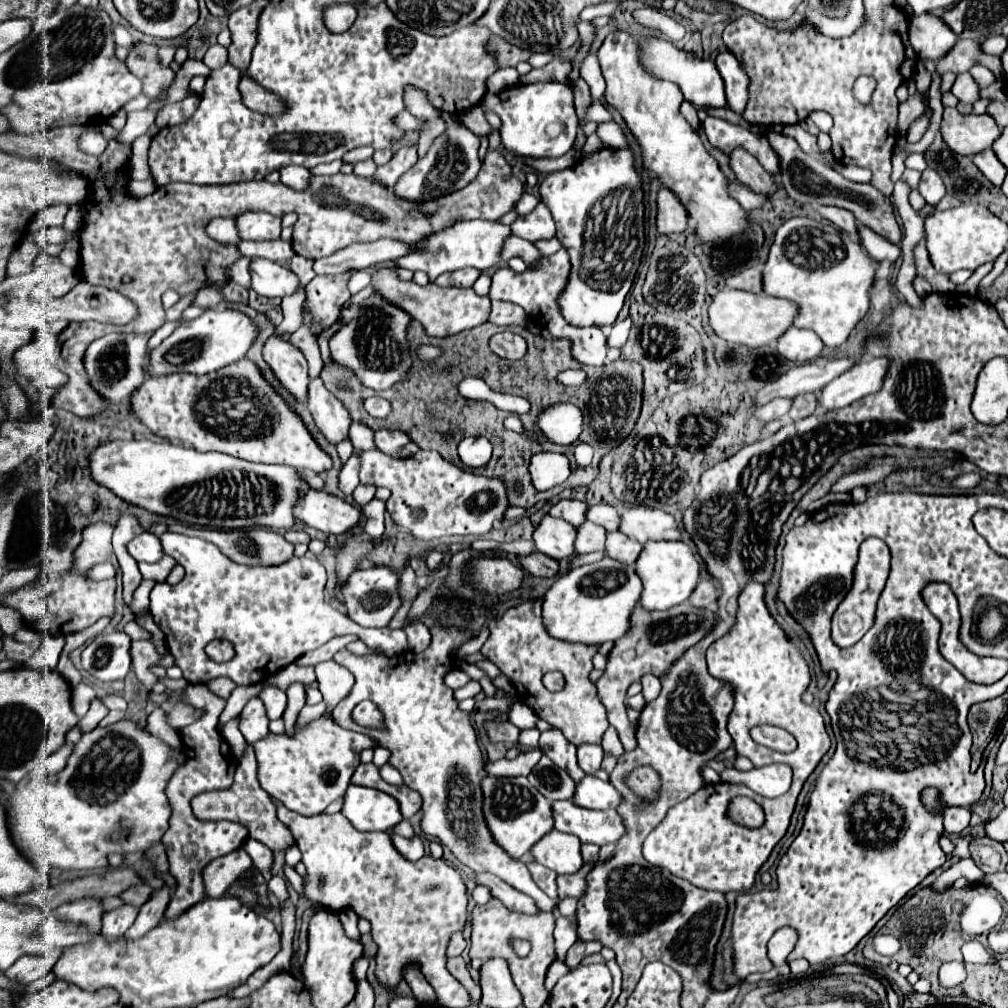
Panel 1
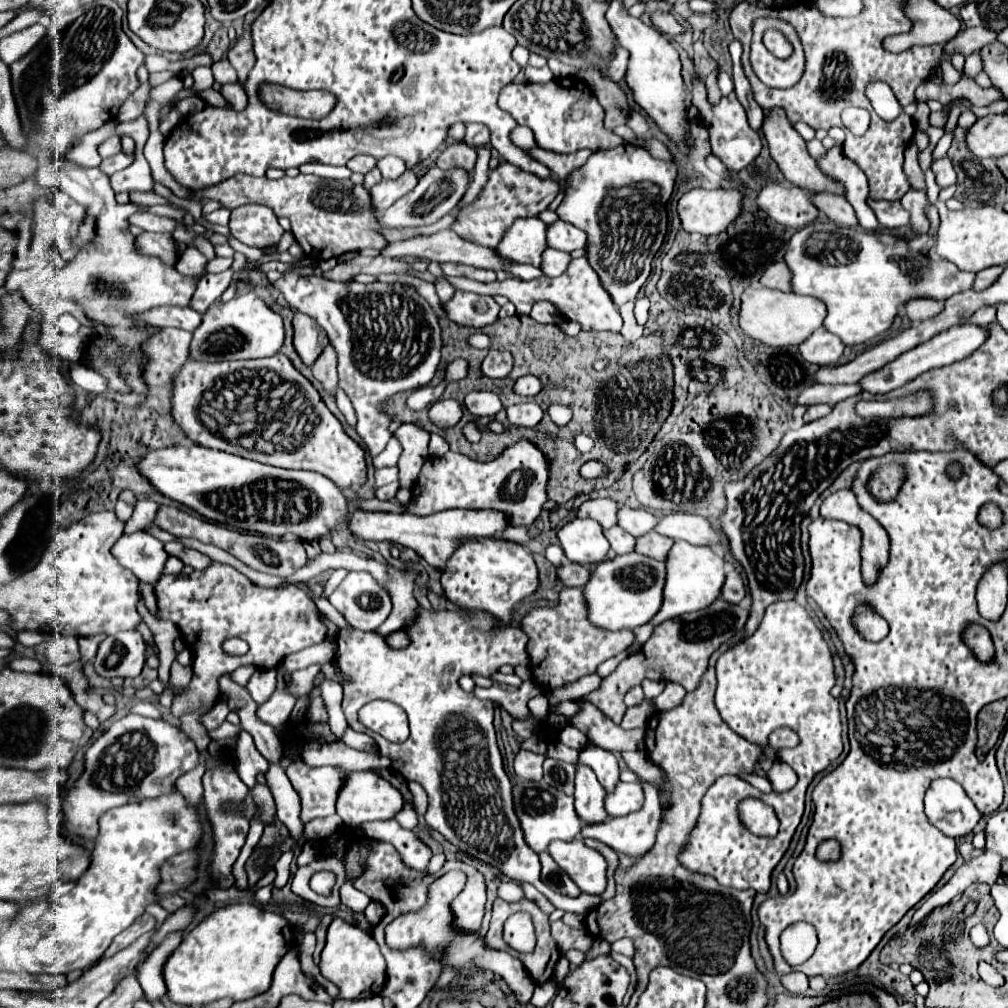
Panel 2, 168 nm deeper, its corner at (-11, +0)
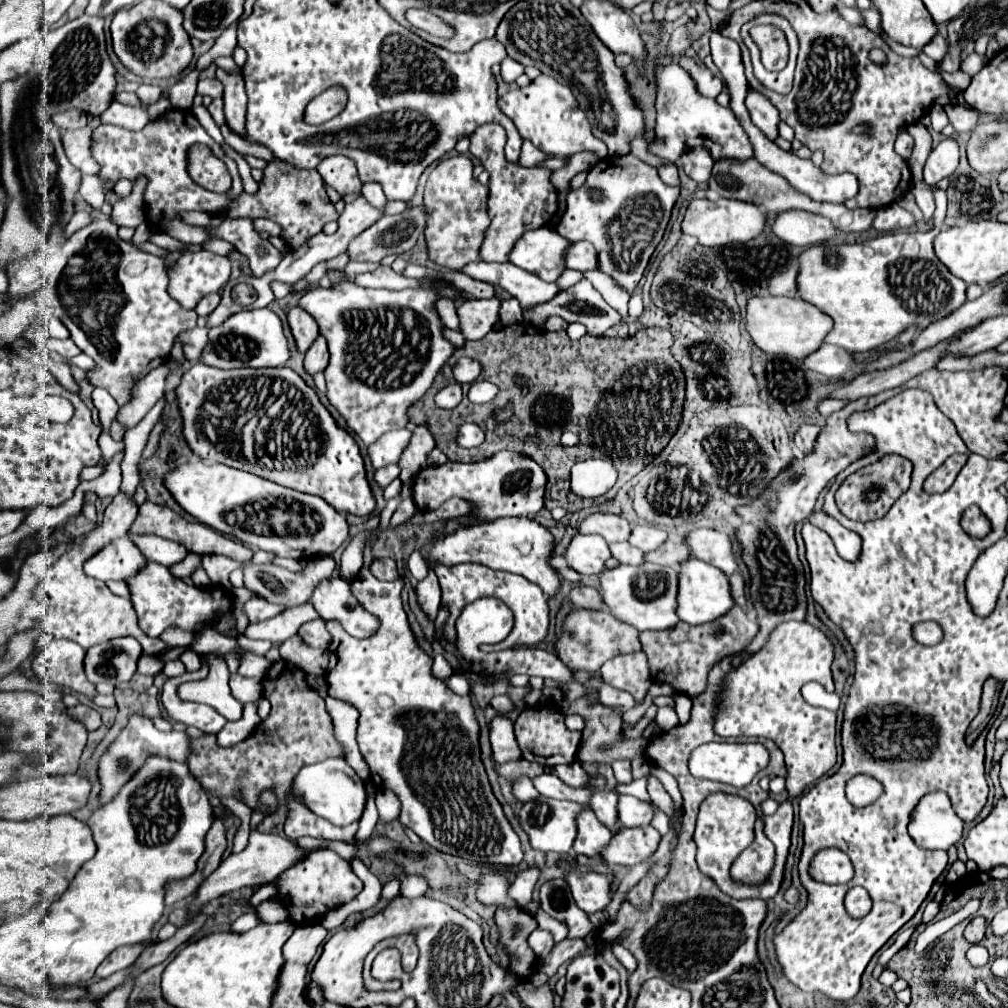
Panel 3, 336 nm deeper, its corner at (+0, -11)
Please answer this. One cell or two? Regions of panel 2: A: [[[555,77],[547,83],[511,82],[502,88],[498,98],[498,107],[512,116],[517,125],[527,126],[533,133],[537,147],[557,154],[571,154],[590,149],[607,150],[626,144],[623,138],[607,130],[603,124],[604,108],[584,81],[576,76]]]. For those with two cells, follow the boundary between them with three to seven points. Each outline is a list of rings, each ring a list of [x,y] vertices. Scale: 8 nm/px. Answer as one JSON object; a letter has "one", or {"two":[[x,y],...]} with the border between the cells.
{"A":"one"}

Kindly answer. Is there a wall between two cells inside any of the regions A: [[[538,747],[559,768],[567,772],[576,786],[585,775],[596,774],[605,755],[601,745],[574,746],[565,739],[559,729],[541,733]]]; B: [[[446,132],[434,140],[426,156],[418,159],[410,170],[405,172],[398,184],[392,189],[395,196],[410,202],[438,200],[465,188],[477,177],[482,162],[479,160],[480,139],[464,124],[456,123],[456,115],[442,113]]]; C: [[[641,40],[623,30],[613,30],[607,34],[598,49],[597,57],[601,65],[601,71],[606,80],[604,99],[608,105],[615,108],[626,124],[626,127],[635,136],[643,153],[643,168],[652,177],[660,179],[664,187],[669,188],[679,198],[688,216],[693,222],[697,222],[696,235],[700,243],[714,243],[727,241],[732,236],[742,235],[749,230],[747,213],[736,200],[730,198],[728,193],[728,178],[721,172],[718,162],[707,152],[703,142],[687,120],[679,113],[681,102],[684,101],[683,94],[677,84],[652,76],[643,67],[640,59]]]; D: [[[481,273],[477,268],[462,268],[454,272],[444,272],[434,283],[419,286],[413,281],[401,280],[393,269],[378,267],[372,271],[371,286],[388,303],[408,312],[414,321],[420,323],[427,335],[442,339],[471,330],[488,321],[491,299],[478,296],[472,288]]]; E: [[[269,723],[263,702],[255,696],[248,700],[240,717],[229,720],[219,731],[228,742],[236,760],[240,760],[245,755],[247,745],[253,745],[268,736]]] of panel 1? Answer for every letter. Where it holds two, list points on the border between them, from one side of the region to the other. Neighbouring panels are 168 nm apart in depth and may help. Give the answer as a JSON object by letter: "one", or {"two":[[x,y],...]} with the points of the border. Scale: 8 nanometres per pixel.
{"A":{"two":[[576,747],[575,753],[578,765],[586,774]]},"B":"one","C":"one","D":{"two":[[433,283],[442,286],[471,287]]},"E":{"two":[[240,717],[237,727],[248,744]]}}

